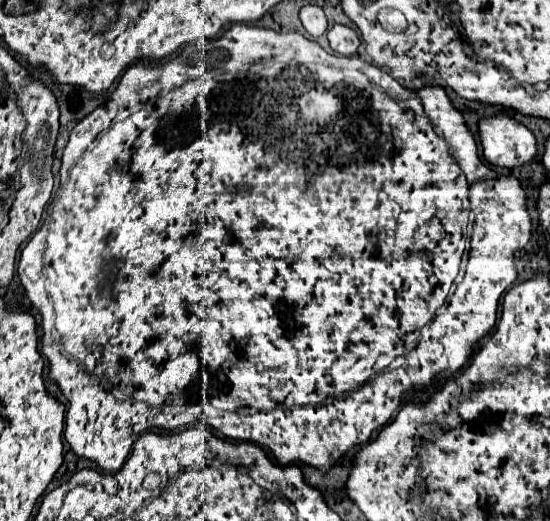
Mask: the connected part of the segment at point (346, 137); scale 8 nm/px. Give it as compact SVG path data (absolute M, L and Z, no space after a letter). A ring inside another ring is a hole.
M230 24L224 34L220 38L208 40L208 42L199 42L199 40L208 40L200 38L188 44L182 44L180 49L183 49L178 56L174 56L170 60L169 56L161 60L138 60L128 66L128 70L124 72L124 76L120 78L120 84L116 86L116 90L112 92L110 100L96 108L92 114L88 114L84 120L80 120L76 124L76 128L70 134L68 146L63 151L61 158L61 168L59 171L60 190L55 192L52 196L51 202L47 207L47 216L50 217L50 222L46 222L40 227L40 230L30 238L30 242L26 244L26 248L22 250L20 256L20 264L18 264L18 276L20 282L28 294L28 298L32 300L32 304L40 310L42 318L44 318L44 338L42 338L42 354L48 358L50 362L50 378L54 382L58 382L62 394L68 398L70 408L66 414L66 428L64 428L64 436L70 442L72 450L88 460L98 462L98 466L102 470L108 472L118 472L122 468L122 464L126 462L128 454L132 452L134 442L148 430L152 428L170 428L170 430L178 430L184 426L210 426L214 430L218 430L221 435L226 436L230 440L238 440L238 442L252 442L258 446L266 446L274 458L278 460L278 464L308 464L314 466L322 472L330 470L334 466L336 460L340 460L350 448L366 444L370 440L370 436L384 428L392 414L396 412L396 408L400 406L400 402L406 400L406 394L412 394L414 390L422 390L426 388L434 376L438 376L440 372L446 374L454 374L458 372L464 362L468 360L468 356L474 350L474 344L488 334L488 330L494 326L496 322L496 310L498 310L498 302L502 298L502 294L516 282L516 268L514 268L514 254L516 250L522 250L528 240L530 240L530 230L532 230L532 222L530 222L530 214L526 208L526 192L522 190L520 182L514 176L498 176L496 172L492 172L490 168L486 168L482 164L482 160L476 154L476 142L474 136L470 132L470 128L466 126L462 114L454 108L454 104L450 102L450 98L446 96L446 92L442 88L422 88L418 92L410 92L406 88L402 88L390 74L386 74L382 68L364 62L358 56L336 56L336 54L328 54L324 48L320 48L316 42L306 40L302 34L298 32L274 32L274 30L266 30L266 28L258 28L258 26L246 26L246 24ZM468 210L474 210L476 214L476 222L472 232L472 239L470 241L471 248L468 254L468 262L466 262L466 272L464 278L456 284L458 272L460 272L460 262L462 262L462 254L464 254L464 242L467 240L467 224L468 224ZM107 261L120 261L116 266L118 270L114 270L112 280L104 280L102 284L99 283L104 278L103 266Z

